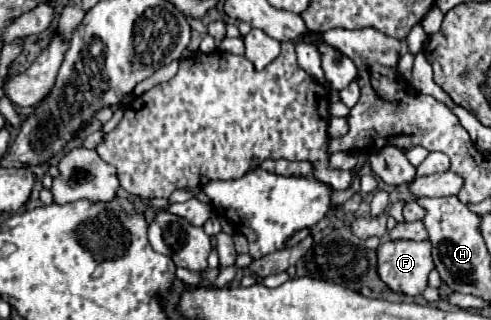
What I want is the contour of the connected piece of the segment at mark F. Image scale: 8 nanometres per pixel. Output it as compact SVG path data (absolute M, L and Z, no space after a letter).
M385 241L377 249L379 277L405 295L419 295L433 271L429 241Z

